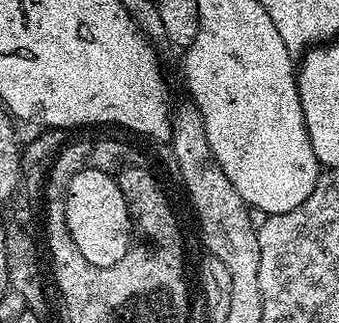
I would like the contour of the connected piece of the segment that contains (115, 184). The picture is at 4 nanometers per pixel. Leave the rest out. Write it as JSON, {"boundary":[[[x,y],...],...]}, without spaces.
{"boundary":[[[80,170],[68,182],[66,224],[78,252],[98,268],[110,268],[126,256],[132,243],[132,218],[119,181],[106,170]]]}

